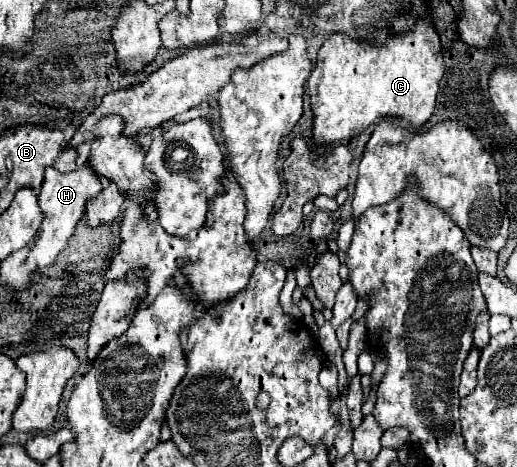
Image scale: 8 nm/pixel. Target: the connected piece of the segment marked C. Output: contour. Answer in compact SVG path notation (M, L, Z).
M425 20L387 46L361 46L345 34L327 38L309 76L315 148L351 140L367 126L387 118L405 120L421 128L433 114L439 80L445 74L442 50L437 32Z

